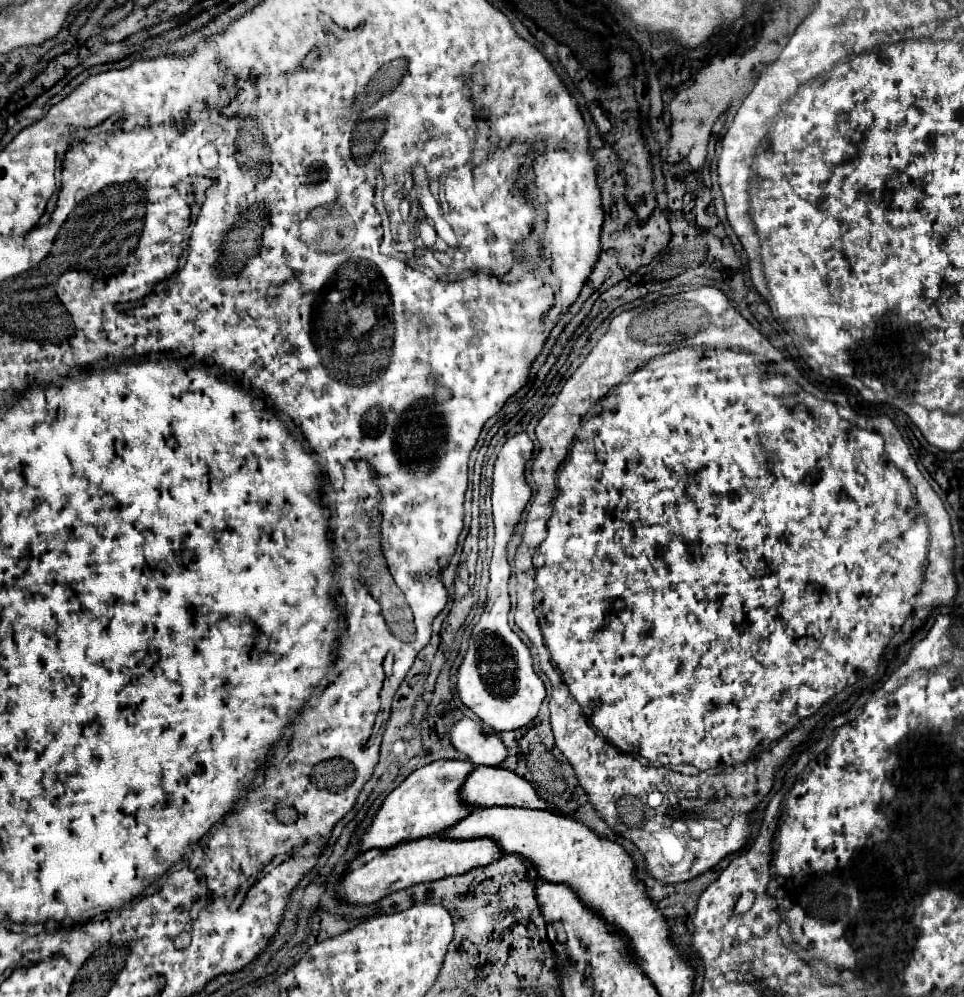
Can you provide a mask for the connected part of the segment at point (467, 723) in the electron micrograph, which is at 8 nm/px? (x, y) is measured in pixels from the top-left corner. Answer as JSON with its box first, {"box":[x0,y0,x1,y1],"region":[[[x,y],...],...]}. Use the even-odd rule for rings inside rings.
{"box":[449,719,507,767],"region":[[[461,719],[451,727],[449,735],[453,747],[465,753],[475,765],[499,767],[507,759],[505,743],[495,733],[487,733],[473,719]]]}

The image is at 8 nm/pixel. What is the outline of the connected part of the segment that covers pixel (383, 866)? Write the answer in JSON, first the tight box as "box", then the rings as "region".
{"box":[339,837,503,905],"region":[[[421,837],[415,841],[401,841],[389,849],[369,849],[359,859],[355,859],[347,875],[339,885],[339,897],[351,905],[369,905],[385,895],[407,889],[415,883],[437,881],[449,875],[463,875],[475,867],[489,865],[503,857],[503,851],[497,841],[489,837],[477,839],[447,839],[447,837]]]}

